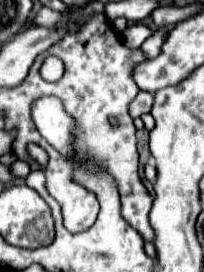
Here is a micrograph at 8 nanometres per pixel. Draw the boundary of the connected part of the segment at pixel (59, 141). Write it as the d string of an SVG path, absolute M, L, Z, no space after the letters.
M42 96L34 100L32 120L42 136L60 152L70 152L70 130L74 120L64 112L62 102L56 96Z

